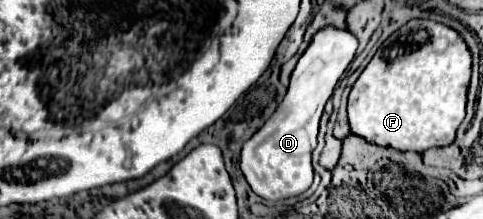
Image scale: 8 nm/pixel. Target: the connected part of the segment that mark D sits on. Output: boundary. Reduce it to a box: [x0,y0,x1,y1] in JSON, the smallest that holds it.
[241,26,357,200]

